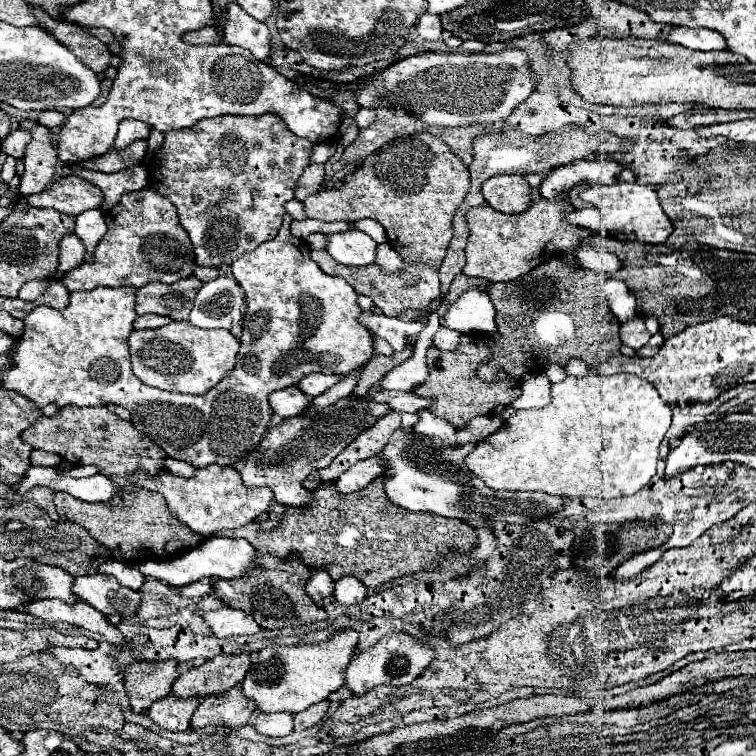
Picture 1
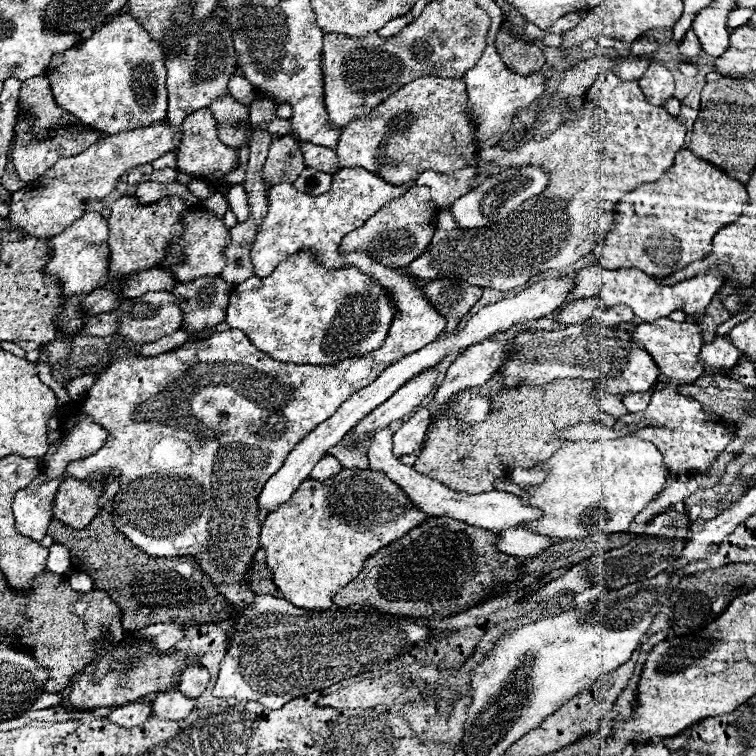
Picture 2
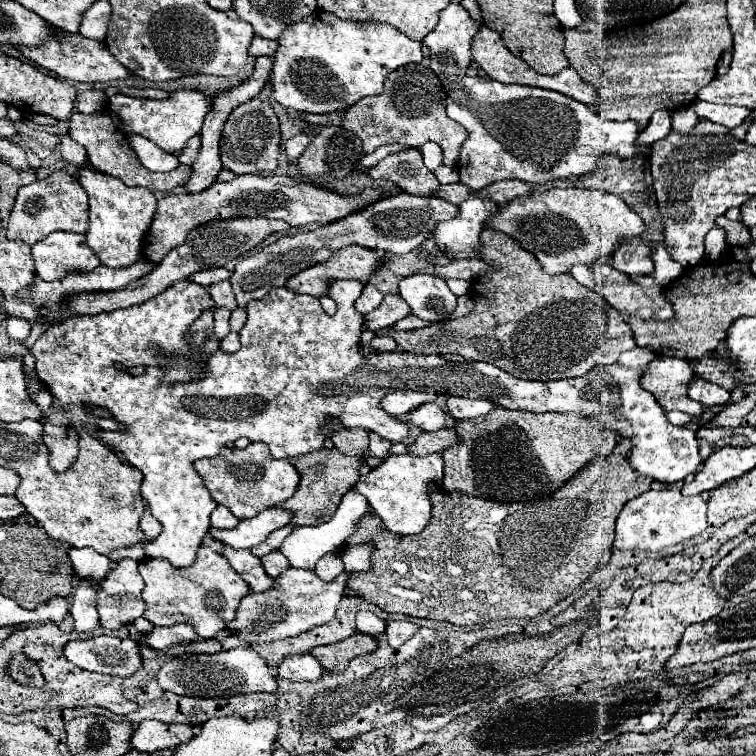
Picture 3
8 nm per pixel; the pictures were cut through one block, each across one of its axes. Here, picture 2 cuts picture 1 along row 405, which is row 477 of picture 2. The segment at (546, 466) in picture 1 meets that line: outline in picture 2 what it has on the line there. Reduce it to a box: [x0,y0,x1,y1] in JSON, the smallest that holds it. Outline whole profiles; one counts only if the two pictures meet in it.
[512,422,668,540]

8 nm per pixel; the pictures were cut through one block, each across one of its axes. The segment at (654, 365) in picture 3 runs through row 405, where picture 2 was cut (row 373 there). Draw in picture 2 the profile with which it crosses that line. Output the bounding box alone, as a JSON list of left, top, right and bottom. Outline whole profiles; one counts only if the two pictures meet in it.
[614,318,736,476]

